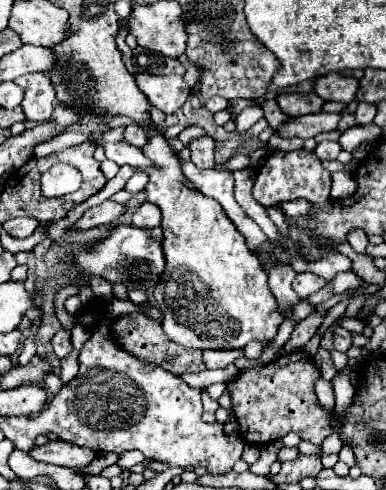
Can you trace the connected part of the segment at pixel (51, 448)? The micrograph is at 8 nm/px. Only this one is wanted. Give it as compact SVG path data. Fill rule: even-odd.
M57 440L57 442L43 444L39 448L33 448L31 456L39 462L67 466L73 470L83 470L95 458L95 452L89 448L81 448L77 444L65 442L65 440Z

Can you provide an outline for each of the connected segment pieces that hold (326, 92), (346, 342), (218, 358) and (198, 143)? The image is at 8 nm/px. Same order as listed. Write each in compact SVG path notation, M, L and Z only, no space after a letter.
M325 74L315 80L315 92L323 100L335 100L341 104L349 104L357 98L359 80L353 76L341 76L341 74Z
M337 326L333 330L333 348L339 350L339 352L347 352L351 346L351 338L349 338L349 332L341 326Z
M205 350L203 362L207 368L227 368L229 364L235 364L237 358L243 356L243 350Z
M201 136L197 140L191 140L187 144L187 148L191 150L191 162L197 168L213 168L215 160L215 140L211 136Z

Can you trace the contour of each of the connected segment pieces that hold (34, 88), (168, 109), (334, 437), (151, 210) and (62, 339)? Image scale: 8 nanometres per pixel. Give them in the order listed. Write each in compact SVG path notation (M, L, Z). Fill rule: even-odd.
M45 72L25 74L23 78L17 78L15 84L25 90L25 96L21 102L25 118L31 122L51 122L55 92L49 76Z
M137 74L135 82L139 90L147 96L149 104L159 108L163 114L175 114L191 94L191 88L181 76L149 76Z
M335 432L335 434L331 434L323 444L321 444L321 456L329 456L329 454L337 454L339 450L341 450L341 446L343 446L343 442L341 442L341 438L339 438L339 434Z
M143 202L135 212L133 212L133 224L139 228L153 228L161 224L161 212L155 204Z
M65 329L60 330L55 334L55 336L53 336L51 344L53 346L55 354L59 358L63 358L73 351L74 348L70 339L71 339L71 332L70 330Z

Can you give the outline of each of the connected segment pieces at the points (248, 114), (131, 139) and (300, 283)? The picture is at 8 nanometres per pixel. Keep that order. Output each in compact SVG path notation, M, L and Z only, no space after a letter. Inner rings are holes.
M249 106L249 108L245 108L245 110L235 118L237 132L239 132L239 134L245 134L259 118L263 118L263 110L261 110L259 106Z
M131 124L125 128L125 134L123 134L123 140L129 142L131 146L137 146L141 148L145 144L145 132L141 132L141 128L137 128L137 124Z
M303 272L303 274L297 274L297 278L293 280L293 290L297 292L297 296L301 296L301 300L305 300L313 292L321 290L325 284L327 282L321 276L311 274L311 272Z

